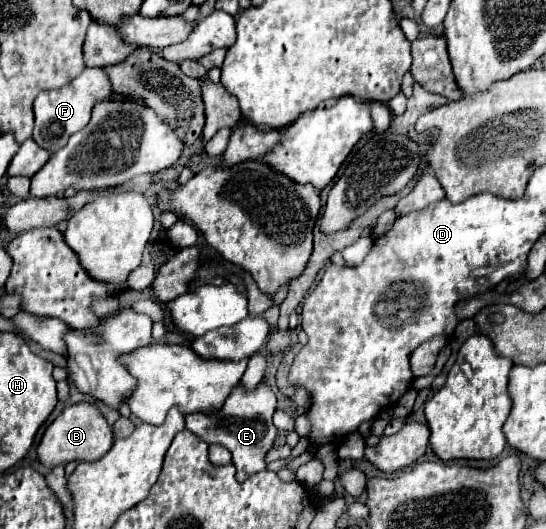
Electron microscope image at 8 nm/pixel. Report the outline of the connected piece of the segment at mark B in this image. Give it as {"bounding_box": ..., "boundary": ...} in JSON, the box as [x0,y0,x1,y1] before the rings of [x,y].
{"bounding_box":[38,403,114,467],"boundary":[[[76,403],[76,405],[68,405],[44,431],[44,437],[38,445],[38,461],[46,467],[58,467],[58,465],[66,465],[70,461],[98,461],[102,455],[106,455],[112,447],[114,435],[112,435],[112,427],[106,423],[106,419],[102,417],[102,413],[98,411],[96,405],[92,403]]]}

